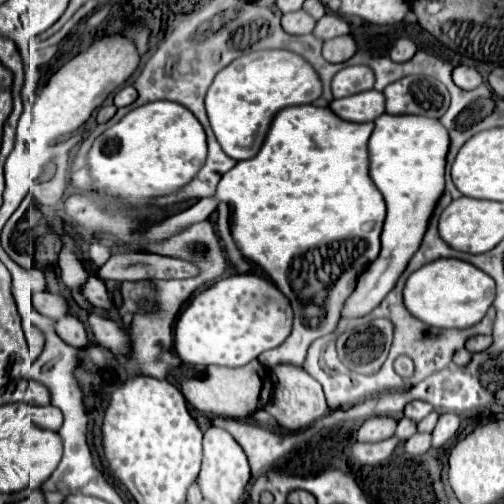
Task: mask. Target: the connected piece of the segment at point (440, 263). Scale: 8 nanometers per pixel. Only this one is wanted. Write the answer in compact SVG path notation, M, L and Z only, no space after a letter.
M439 258L415 270L403 290L407 310L435 328L467 328L477 324L495 298L495 282L469 262L457 258Z

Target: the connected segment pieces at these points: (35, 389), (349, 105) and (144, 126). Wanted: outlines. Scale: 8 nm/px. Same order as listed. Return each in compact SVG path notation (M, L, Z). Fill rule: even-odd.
M31 380L29 390L33 392L33 400L35 400L35 404L39 404L39 406L47 406L47 404L51 402L51 394L49 394L49 390L47 390L43 384Z
M367 90L341 100L333 100L329 108L343 120L371 122L385 112L385 96L377 90Z
M159 100L131 110L121 122L107 128L93 142L89 150L89 170L97 190L103 196L113 198L127 206L143 206L151 198L165 196L183 188L203 166L205 158L207 158L207 142L205 142L205 130L199 124L199 120L185 106L169 100Z

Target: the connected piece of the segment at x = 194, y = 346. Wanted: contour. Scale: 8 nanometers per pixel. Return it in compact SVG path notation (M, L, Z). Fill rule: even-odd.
M235 274L217 280L213 286L191 298L189 306L183 310L175 324L175 352L181 358L181 362L189 366L243 366L255 360L261 352L273 350L279 344L283 344L291 332L291 324L291 304L283 296L283 292L275 288L273 282L255 274Z

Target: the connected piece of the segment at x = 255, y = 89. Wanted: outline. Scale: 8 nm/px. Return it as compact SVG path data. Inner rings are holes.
M261 50L243 54L223 68L207 92L205 106L223 152L233 160L247 160L259 152L271 120L279 110L295 104L311 104L321 92L321 80L305 58L289 50Z

